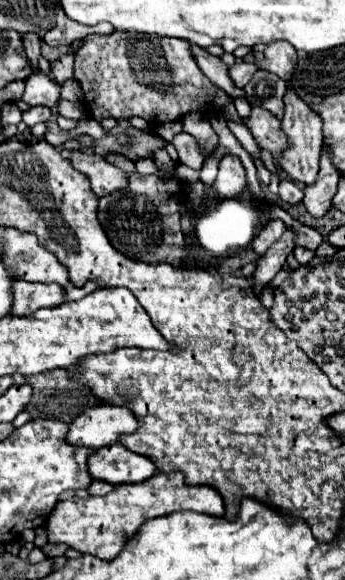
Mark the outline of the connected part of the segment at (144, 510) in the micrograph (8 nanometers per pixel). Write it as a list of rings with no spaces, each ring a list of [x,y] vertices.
[[[181,472],[155,474],[149,480],[137,484],[117,484],[115,490],[107,496],[89,496],[87,500],[73,498],[57,502],[45,524],[47,542],[67,544],[73,550],[81,554],[91,554],[99,560],[113,560],[121,552],[127,538],[131,538],[145,520],[165,516],[177,510],[223,516],[223,500],[219,500],[219,494],[215,494],[213,488],[183,484]]]

